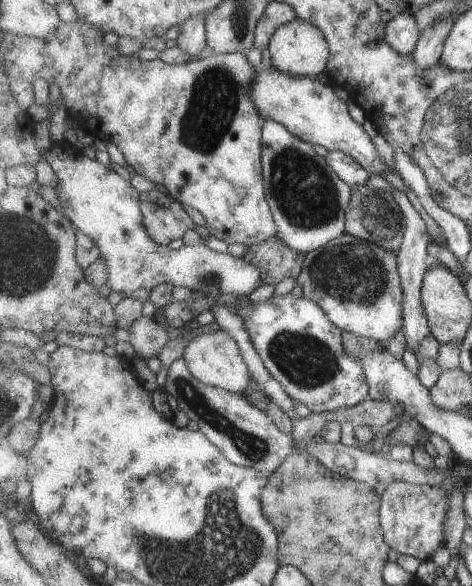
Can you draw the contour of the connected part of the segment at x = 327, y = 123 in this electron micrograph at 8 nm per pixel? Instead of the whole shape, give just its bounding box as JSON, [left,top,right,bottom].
[251,68,389,175]

